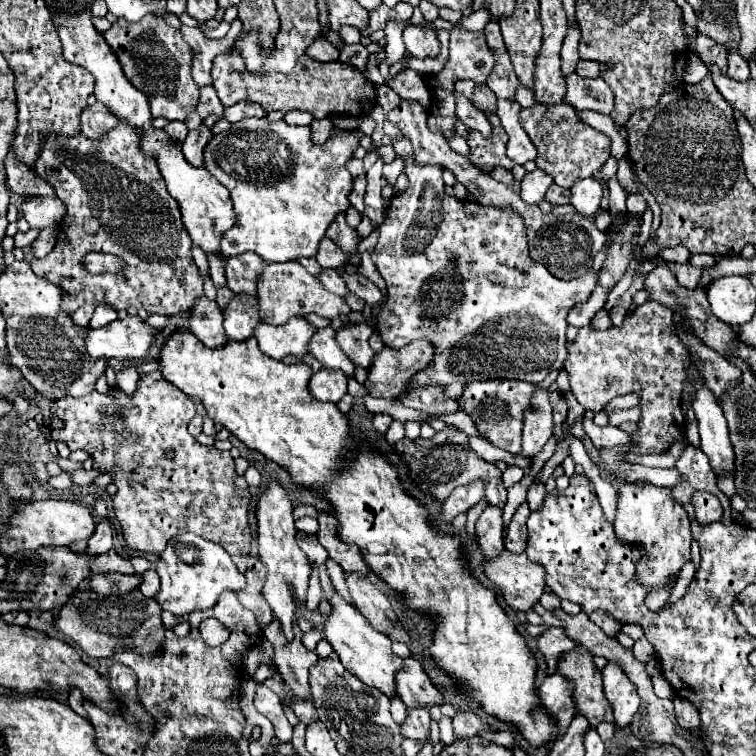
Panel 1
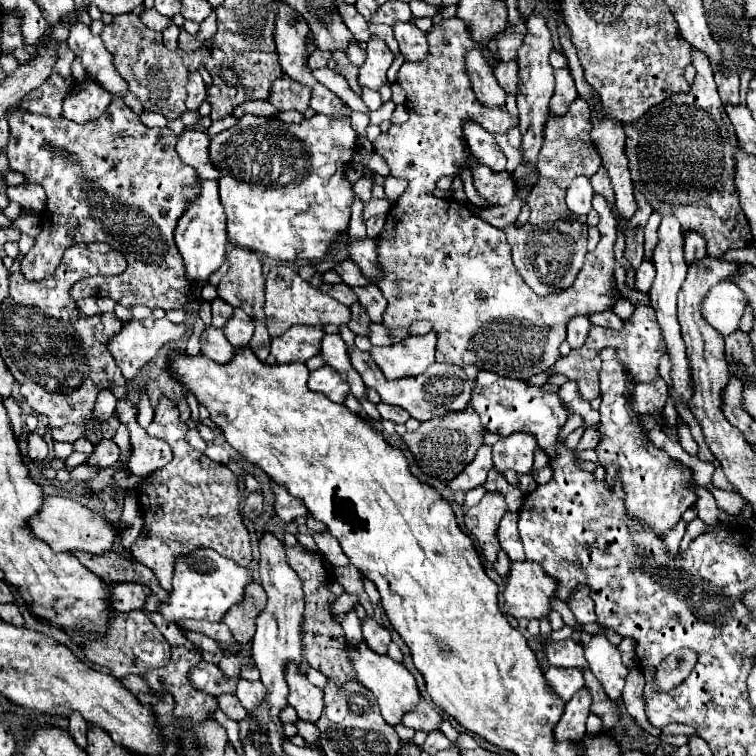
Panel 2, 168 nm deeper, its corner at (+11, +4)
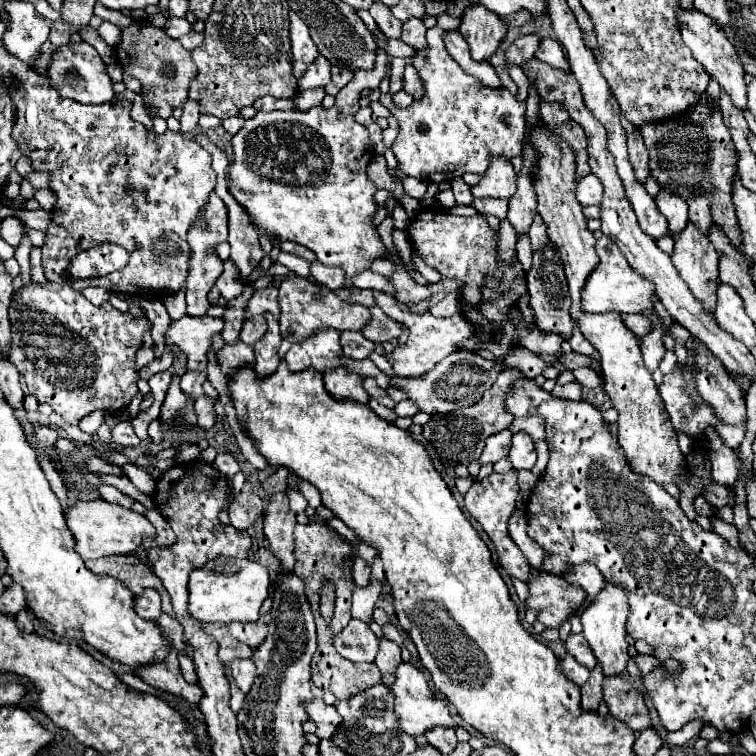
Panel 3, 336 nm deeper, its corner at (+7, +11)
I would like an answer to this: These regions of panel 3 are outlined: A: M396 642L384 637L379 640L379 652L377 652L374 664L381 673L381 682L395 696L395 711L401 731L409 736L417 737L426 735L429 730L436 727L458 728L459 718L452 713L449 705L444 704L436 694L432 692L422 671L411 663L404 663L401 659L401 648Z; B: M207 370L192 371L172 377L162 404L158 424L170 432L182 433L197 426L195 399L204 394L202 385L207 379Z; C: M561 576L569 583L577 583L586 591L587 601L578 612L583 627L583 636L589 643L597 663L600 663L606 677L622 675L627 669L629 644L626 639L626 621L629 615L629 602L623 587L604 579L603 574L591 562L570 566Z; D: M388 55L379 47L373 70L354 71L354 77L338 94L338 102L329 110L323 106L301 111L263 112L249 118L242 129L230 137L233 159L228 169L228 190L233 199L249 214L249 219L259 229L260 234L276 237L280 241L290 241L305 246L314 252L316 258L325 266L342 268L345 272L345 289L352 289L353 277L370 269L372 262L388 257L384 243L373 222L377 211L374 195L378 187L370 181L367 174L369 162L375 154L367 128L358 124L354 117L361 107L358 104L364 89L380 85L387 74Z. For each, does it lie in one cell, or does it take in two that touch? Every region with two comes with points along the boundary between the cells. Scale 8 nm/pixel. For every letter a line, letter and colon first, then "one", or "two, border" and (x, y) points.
A: two, border (402, 661), (392, 673), (393, 678), (389, 686)
B: two, border (181, 374), (180, 389), (189, 398), (194, 400)
C: two, border (606, 581), (596, 595), (583, 607)
D: one

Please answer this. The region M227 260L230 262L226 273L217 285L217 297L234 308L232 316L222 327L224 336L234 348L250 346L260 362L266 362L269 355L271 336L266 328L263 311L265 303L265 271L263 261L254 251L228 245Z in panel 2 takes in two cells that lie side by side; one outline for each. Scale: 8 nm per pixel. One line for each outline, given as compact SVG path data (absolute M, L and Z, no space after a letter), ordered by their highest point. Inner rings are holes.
M228 245L227 260L230 262L226 273L217 285L217 297L232 306L242 308L253 319L255 331L249 346L260 362L266 362L269 355L271 336L266 328L266 317L263 311L265 303L265 271L263 261L254 251Z
M234 308L232 316L221 330L234 348L249 346L255 331L255 323L242 308Z

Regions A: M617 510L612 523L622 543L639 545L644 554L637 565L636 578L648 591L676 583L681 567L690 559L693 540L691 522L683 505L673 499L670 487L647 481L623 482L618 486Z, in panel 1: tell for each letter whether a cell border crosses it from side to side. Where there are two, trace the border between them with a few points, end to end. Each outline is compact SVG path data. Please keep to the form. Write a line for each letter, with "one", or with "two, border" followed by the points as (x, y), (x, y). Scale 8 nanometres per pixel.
A: one

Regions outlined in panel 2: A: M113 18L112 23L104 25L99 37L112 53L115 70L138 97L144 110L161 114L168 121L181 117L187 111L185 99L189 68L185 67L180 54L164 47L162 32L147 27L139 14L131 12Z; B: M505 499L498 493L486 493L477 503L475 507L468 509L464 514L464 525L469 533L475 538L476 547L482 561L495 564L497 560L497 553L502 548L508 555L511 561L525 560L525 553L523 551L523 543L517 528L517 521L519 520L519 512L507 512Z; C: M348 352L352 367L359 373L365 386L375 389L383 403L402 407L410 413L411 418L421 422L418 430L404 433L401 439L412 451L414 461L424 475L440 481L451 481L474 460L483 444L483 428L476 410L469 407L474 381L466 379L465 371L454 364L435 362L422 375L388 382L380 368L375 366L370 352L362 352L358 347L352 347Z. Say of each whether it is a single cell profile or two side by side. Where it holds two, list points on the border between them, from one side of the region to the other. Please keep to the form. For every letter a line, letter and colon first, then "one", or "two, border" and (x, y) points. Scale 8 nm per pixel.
A: one
B: two, border (506, 511), (499, 520), (496, 530), (498, 544), (501, 547)
C: two, border (468, 406), (444, 414), (421, 422)

